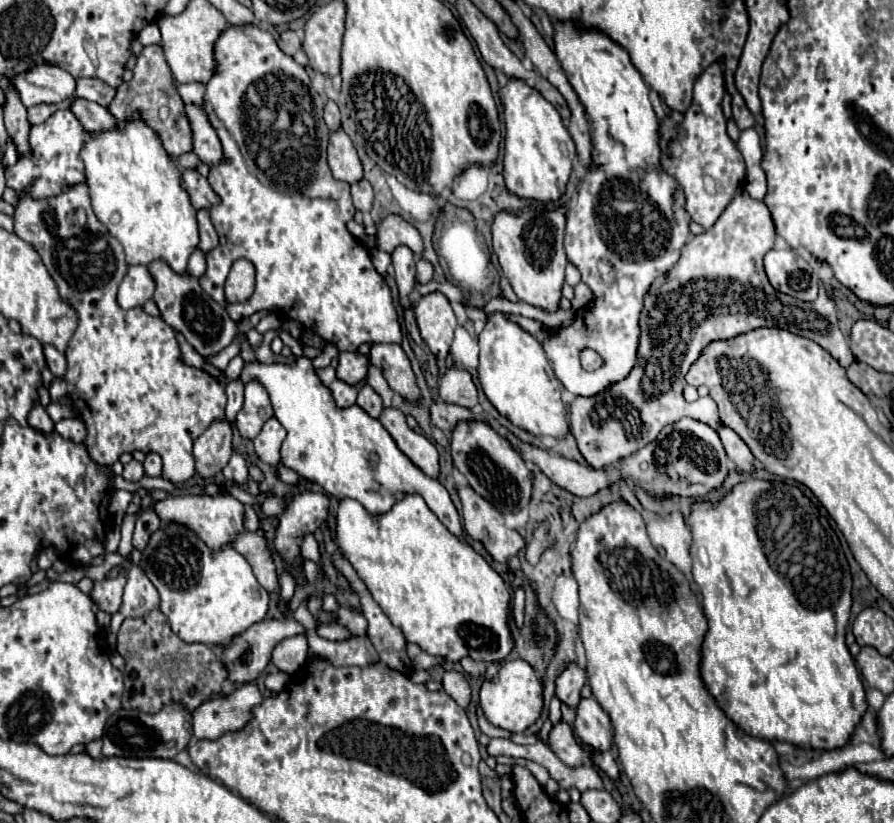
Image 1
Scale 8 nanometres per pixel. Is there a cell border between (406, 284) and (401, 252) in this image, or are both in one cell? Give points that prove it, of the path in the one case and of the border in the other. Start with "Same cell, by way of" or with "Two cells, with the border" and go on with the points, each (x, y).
Same cell, by way of (406, 275)

